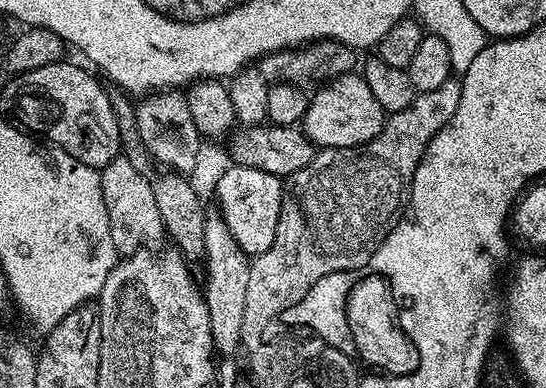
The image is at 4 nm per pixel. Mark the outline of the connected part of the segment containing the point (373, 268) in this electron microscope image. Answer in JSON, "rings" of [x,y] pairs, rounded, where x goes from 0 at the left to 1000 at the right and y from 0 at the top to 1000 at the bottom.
{"rings":[[[681,657],[674,670],[658,688],[656,696],[630,696],[628,701],[606,701],[603,711],[593,711],[588,732],[588,753],[599,753],[603,742],[615,735],[628,737],[628,794],[632,794],[632,881],[652,879],[661,892],[661,905],[672,923],[698,923],[698,943],[712,948],[705,959],[756,959],[756,943],[771,943],[771,902],[756,902],[756,861],[742,861],[742,820],[727,820],[727,737],[712,737],[712,716],[698,716],[698,696],[690,696],[690,665]]]}

